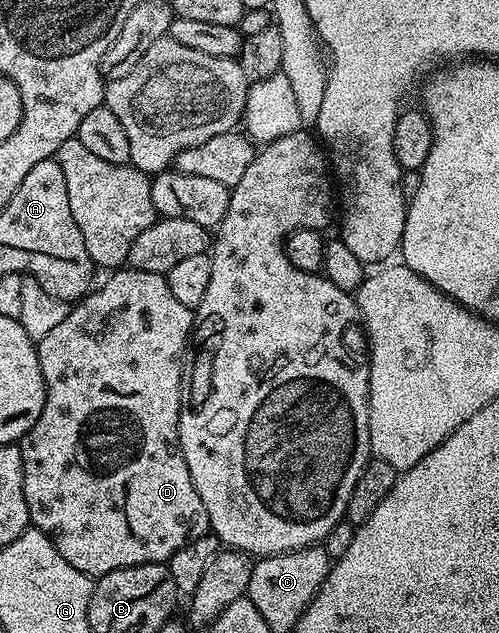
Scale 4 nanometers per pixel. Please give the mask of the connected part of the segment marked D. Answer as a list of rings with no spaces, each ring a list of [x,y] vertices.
[[[126,266],[121,270],[111,271],[107,276],[110,277],[108,277],[99,288],[97,285],[97,287],[87,292],[81,300],[77,301],[77,303],[71,307],[70,313],[64,318],[64,322],[58,323],[49,334],[44,334],[44,338],[37,341],[40,370],[44,374],[44,382],[46,383],[46,401],[44,402],[44,410],[40,410],[40,418],[36,418],[36,422],[26,431],[26,435],[23,436],[20,441],[22,450],[22,473],[24,474],[24,502],[28,502],[28,514],[30,515],[31,525],[40,529],[44,535],[54,543],[56,550],[60,550],[60,554],[64,554],[64,562],[72,562],[72,566],[76,566],[76,570],[80,570],[84,575],[91,578],[103,576],[112,570],[120,570],[124,566],[160,564],[169,561],[170,556],[176,554],[176,550],[183,548],[187,540],[191,539],[192,531],[190,532],[190,527],[193,526],[194,519],[200,516],[202,512],[200,494],[196,494],[196,486],[192,486],[192,474],[188,474],[188,466],[184,462],[182,447],[178,445],[178,412],[182,408],[184,399],[184,361],[188,356],[188,341],[192,336],[194,312],[191,311],[191,309],[185,308],[183,304],[172,295],[172,290],[168,290],[168,282],[163,273],[145,272],[144,270],[136,270],[135,268]]]

